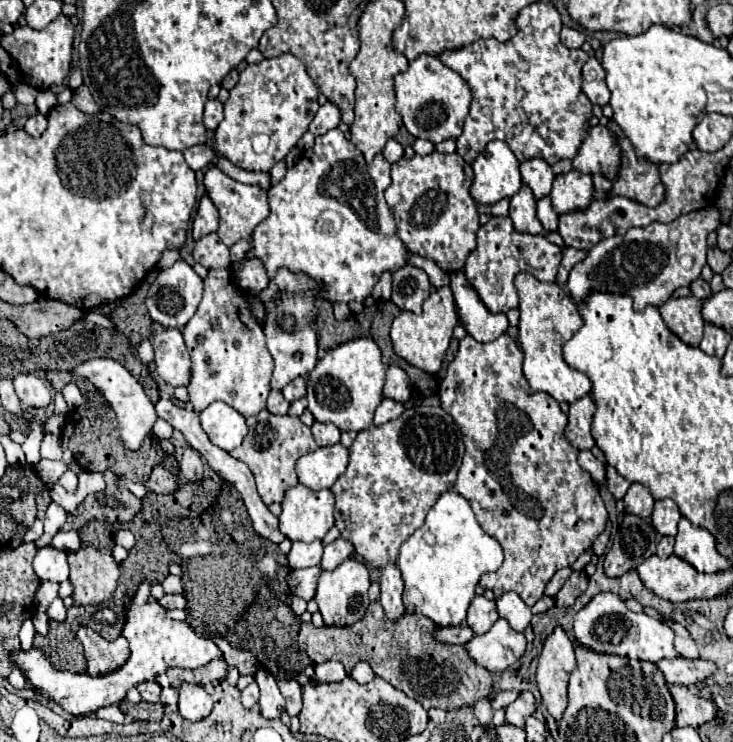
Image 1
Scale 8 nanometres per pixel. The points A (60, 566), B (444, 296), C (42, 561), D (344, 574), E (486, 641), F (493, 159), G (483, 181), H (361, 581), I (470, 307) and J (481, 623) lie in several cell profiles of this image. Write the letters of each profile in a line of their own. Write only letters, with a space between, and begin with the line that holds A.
A C
B
D H
E
F G
I
J

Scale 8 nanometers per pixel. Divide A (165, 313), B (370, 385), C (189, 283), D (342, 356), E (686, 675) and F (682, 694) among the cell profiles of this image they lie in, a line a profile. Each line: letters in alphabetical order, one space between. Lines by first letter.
A C
B D
E
F

